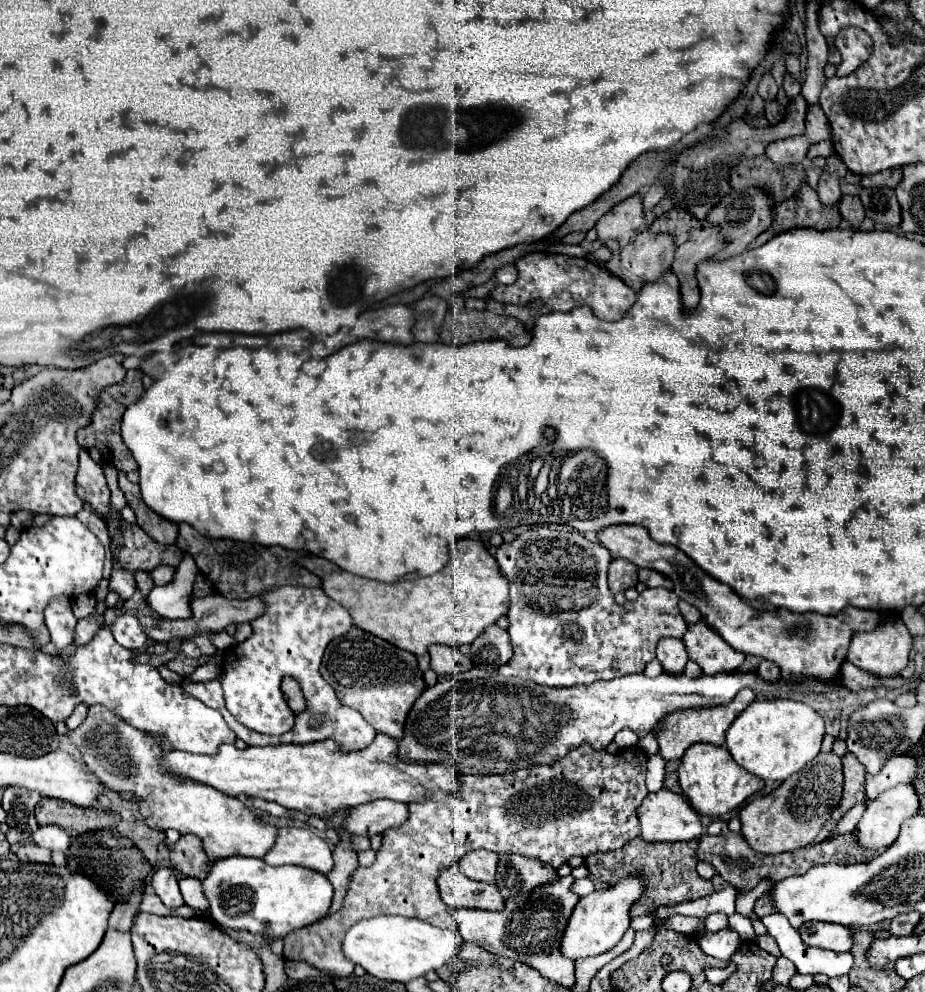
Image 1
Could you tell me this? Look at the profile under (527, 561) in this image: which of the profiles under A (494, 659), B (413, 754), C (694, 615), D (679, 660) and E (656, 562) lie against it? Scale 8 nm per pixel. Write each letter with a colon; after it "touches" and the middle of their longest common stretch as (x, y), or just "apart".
A: touches (512, 651)
B: touches (566, 686)
C: touches (681, 613)
D: touches (661, 639)
E: touches (606, 549)

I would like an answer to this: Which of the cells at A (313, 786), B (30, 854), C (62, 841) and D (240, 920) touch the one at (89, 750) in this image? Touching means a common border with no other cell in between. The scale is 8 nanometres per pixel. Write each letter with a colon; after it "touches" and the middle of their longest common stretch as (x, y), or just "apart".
A: touches (195, 779)
B: apart
C: apart
D: touches (236, 855)

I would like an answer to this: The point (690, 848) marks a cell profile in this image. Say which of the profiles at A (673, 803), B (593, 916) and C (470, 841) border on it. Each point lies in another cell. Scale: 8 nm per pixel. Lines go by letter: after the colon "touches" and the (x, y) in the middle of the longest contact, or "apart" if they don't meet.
A: touches (667, 841)
B: touches (629, 875)
C: touches (612, 850)

